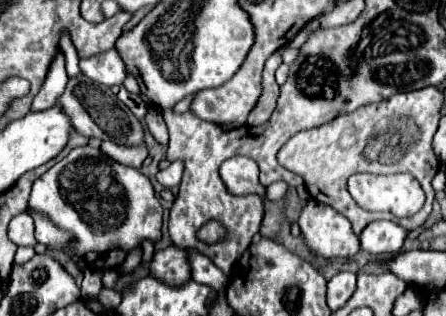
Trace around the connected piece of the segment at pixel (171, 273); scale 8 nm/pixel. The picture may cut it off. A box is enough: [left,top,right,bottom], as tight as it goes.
[149,245,191,287]

